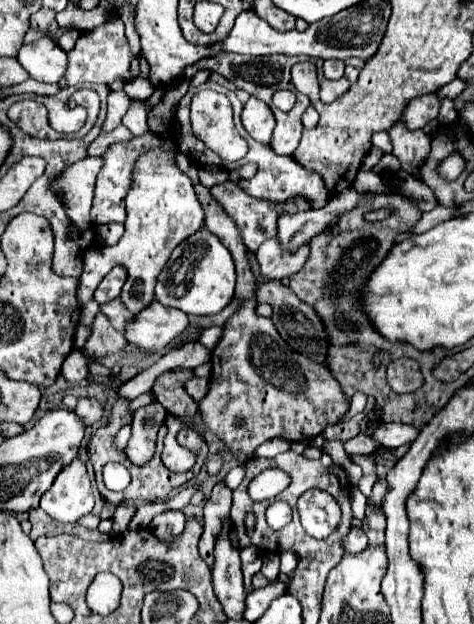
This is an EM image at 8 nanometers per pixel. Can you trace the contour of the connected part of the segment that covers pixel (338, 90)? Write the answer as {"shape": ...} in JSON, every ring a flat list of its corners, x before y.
{"shape":[[315,58,315,64,317,64,317,70,319,70,319,82,321,82,321,102,333,102,337,100,341,94,345,94,349,90,349,80,347,78,341,78,341,80,327,80,321,72,321,66,323,66,323,60,321,58]]}

